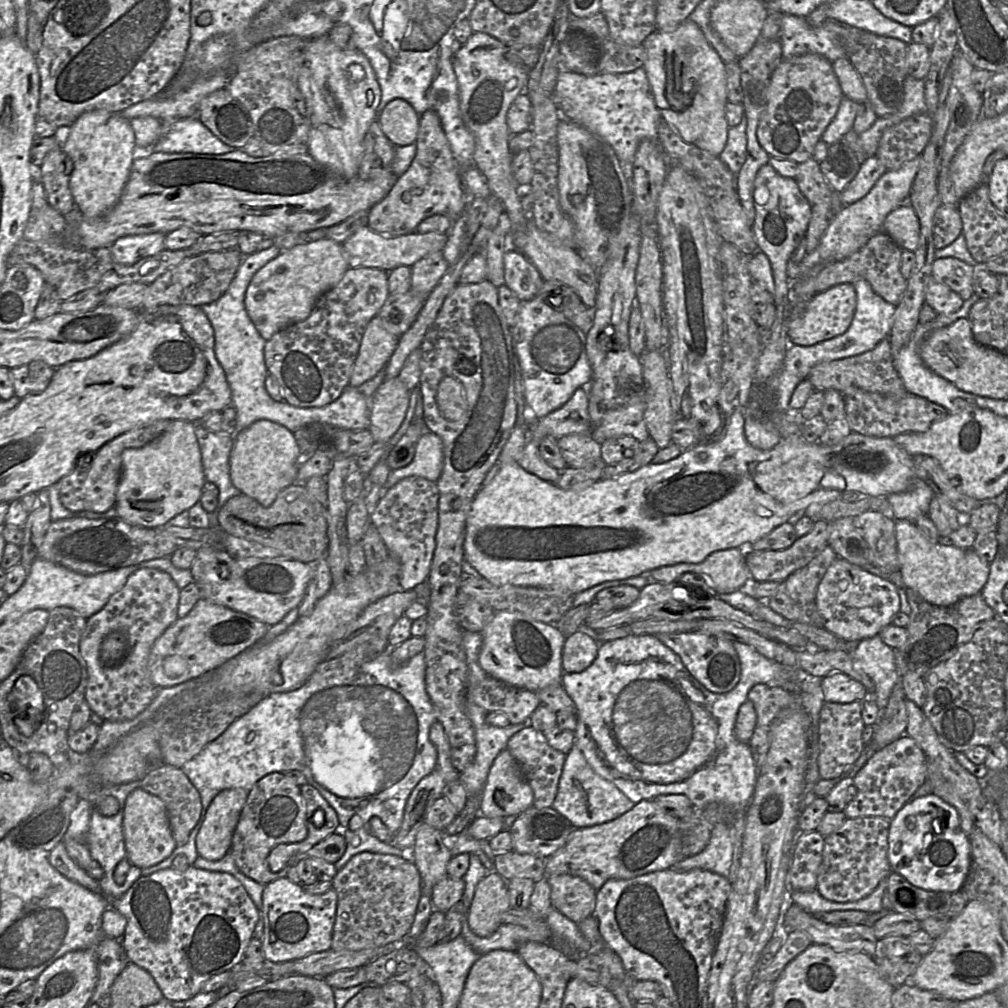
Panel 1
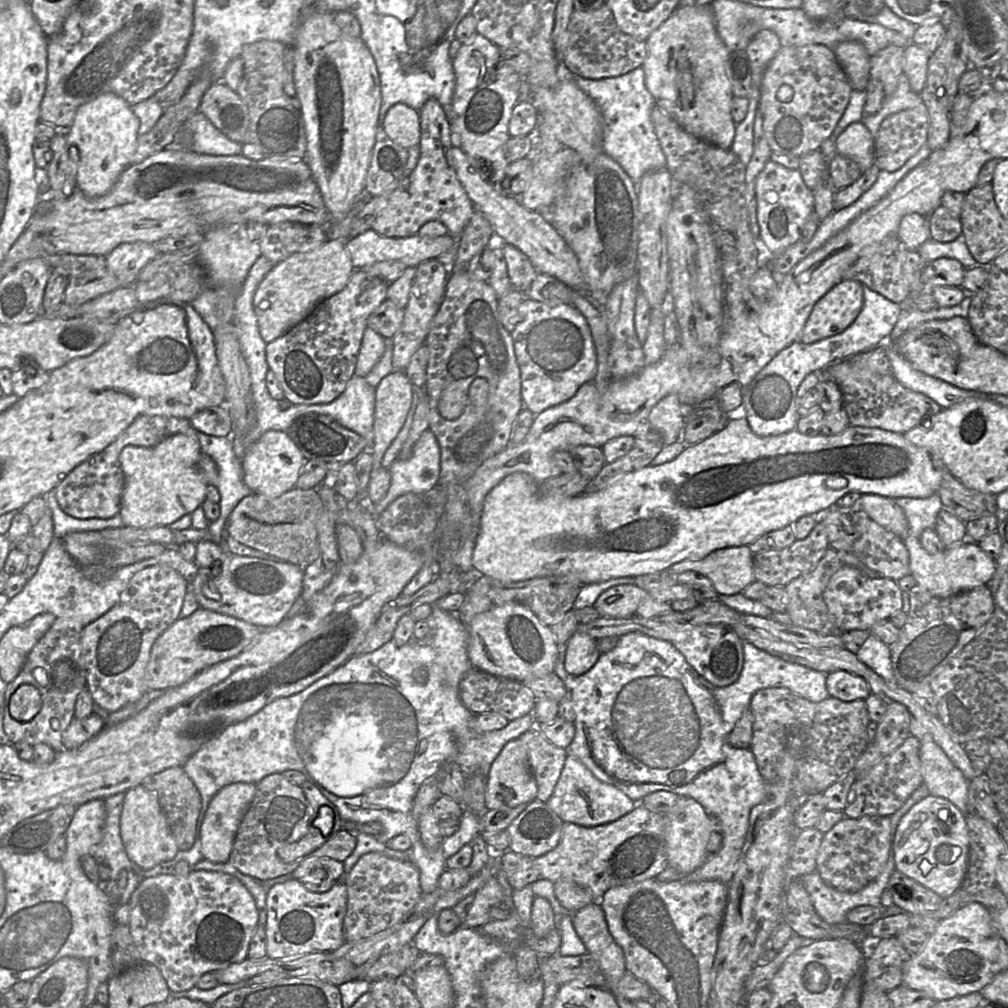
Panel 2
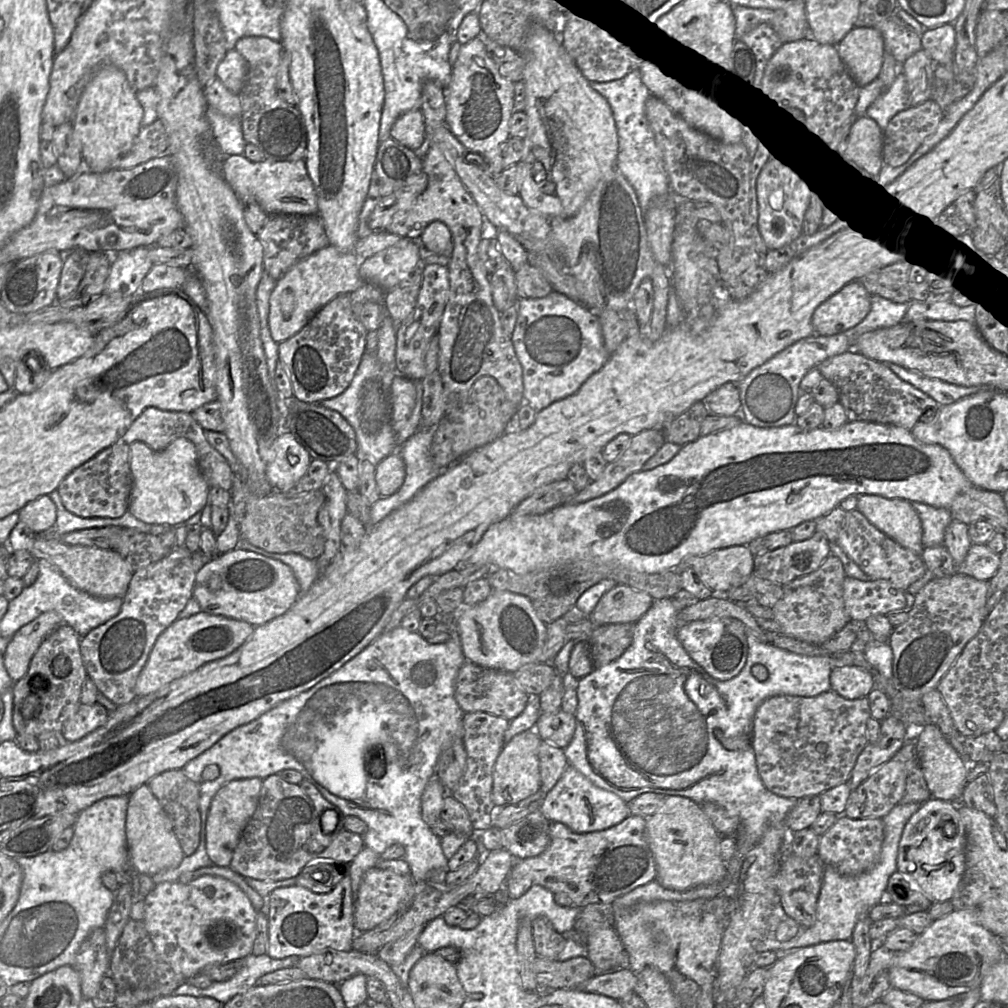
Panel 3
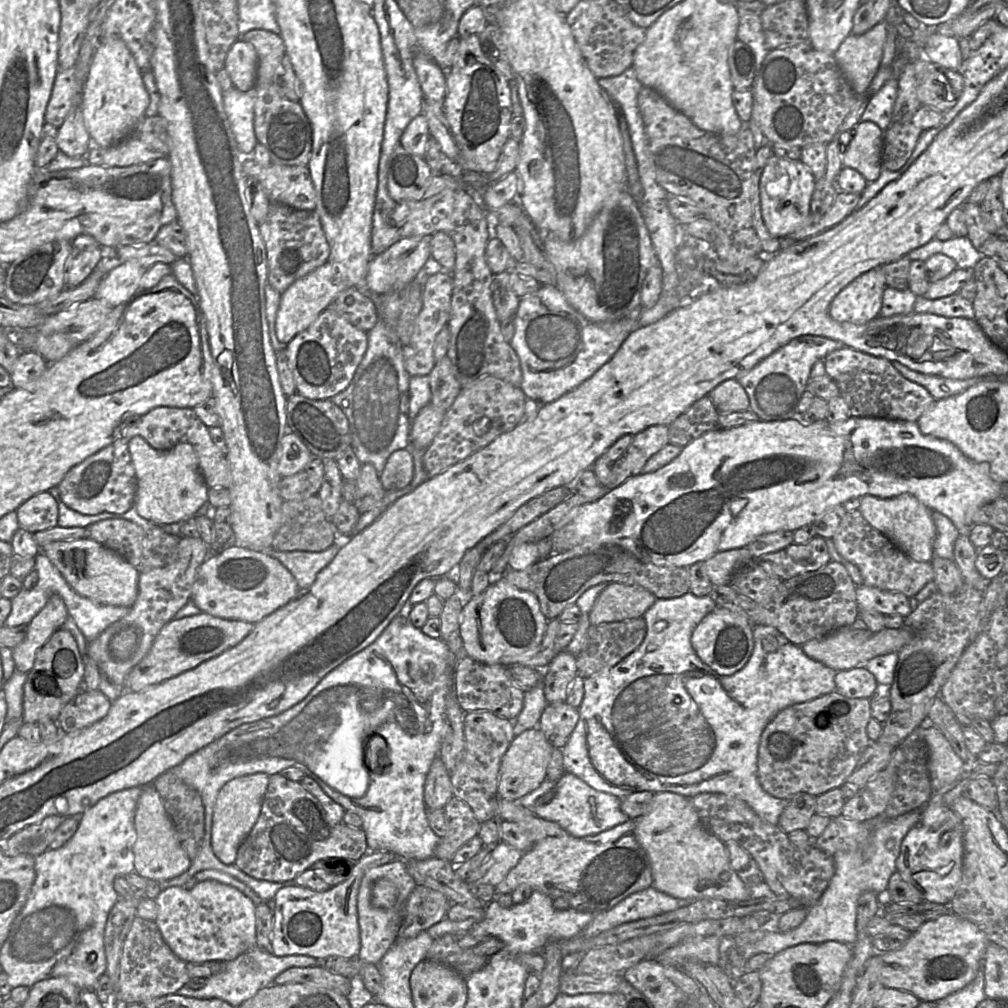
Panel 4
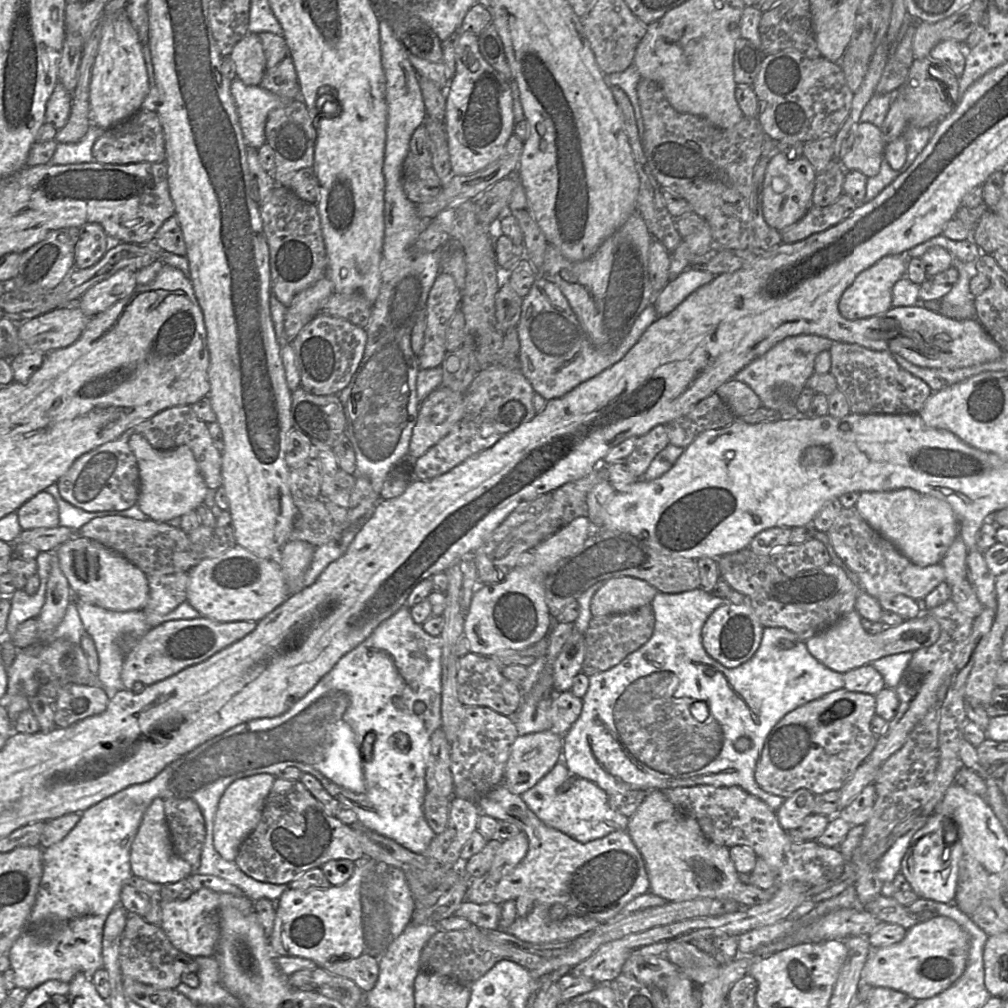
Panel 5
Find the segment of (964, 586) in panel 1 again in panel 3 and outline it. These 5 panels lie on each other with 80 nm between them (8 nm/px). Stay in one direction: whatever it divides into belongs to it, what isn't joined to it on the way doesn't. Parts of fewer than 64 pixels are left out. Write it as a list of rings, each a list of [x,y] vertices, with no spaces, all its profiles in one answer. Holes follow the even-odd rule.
[[[986,544],[971,545],[965,560],[957,565],[956,573],[972,576],[980,581],[989,581],[1000,565],[1000,555],[992,552]]]

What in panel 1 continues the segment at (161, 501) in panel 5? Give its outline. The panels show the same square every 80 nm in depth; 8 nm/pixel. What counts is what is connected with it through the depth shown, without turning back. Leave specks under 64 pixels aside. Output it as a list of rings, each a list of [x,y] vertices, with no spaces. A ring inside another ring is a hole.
[[[173,420],[155,440],[141,448],[121,453],[121,478],[114,509],[117,517],[135,526],[161,528],[183,511],[199,502],[206,482],[195,424]]]

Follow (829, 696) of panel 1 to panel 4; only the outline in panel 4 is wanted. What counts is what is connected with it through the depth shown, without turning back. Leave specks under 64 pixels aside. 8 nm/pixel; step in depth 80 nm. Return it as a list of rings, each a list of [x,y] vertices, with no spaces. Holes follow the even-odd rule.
[[[864,666],[837,671],[834,677],[835,690],[850,698],[871,698],[878,690],[874,675]]]

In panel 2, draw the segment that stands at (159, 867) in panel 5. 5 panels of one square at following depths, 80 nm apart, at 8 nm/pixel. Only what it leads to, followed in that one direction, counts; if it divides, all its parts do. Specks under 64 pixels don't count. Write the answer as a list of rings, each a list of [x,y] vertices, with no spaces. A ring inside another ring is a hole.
[[[141,785],[125,792],[120,830],[129,859],[144,871],[172,860],[179,851],[157,796]]]

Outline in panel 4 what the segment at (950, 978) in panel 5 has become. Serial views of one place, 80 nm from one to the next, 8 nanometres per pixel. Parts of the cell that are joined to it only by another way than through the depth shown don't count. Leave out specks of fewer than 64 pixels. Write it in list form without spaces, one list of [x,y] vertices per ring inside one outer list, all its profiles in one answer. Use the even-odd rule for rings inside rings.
[[[952,911],[949,913],[943,913],[934,920],[924,922],[917,931],[912,933],[909,940],[901,948],[881,954],[879,979],[884,987],[910,992],[915,995],[921,1002],[937,1002],[942,998],[964,988],[971,981],[973,981],[976,975],[978,974],[981,966],[983,967],[984,971],[984,954],[989,943],[990,942],[986,937],[985,933],[974,922],[962,918],[953,913]]]

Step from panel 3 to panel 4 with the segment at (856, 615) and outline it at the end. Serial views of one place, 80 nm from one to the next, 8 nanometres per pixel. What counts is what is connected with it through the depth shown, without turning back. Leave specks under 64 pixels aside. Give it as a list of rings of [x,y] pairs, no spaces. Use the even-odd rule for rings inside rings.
[[[865,584],[856,587],[858,614],[860,610],[873,610],[883,615],[899,614],[903,617],[912,612],[910,599],[901,592],[890,592]]]

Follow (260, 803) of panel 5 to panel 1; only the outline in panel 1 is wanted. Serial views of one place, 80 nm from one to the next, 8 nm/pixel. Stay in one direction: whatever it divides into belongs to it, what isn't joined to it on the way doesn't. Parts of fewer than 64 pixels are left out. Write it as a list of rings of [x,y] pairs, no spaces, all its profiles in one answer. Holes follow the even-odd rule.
[[[230,788],[214,797],[196,837],[199,856],[217,861],[231,850],[232,836],[248,793],[249,790],[243,788]]]

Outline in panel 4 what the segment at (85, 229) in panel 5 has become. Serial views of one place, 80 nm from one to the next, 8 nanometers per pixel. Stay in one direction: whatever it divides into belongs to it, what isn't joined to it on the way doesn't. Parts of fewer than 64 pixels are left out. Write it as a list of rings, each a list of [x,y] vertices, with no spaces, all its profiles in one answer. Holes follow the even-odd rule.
[[[85,234],[76,236],[65,264],[65,286],[75,288],[80,285],[92,273],[103,254],[104,249],[95,238]]]

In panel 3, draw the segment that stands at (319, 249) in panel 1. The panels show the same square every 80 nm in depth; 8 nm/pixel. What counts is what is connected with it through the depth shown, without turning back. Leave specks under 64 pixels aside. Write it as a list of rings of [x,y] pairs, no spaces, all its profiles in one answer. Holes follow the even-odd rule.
[[[330,244],[292,266],[276,281],[269,297],[268,326],[272,339],[276,343],[289,339],[306,326],[313,316],[332,299],[340,294],[357,290],[365,282],[359,273],[359,263],[360,260],[353,252],[343,252]]]

